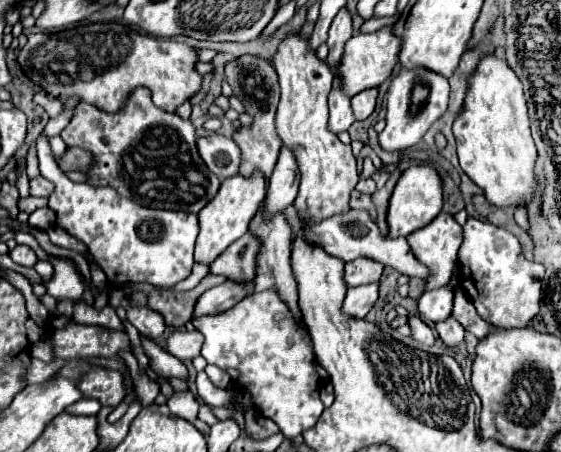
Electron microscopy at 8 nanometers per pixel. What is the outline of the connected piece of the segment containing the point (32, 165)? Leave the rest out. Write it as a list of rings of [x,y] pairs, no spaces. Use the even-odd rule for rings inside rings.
[[[36,146],[29,149],[28,155],[26,157],[27,167],[26,172],[29,179],[35,178],[40,174],[39,162],[37,157]]]

